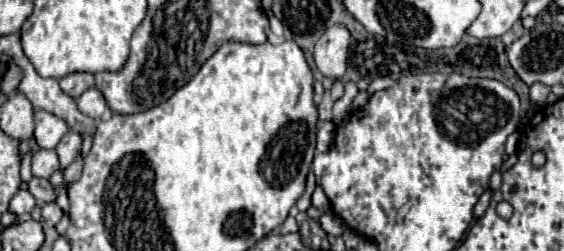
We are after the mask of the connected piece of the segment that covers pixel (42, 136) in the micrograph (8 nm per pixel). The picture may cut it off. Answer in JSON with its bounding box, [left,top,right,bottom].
[34,110,68,148]

